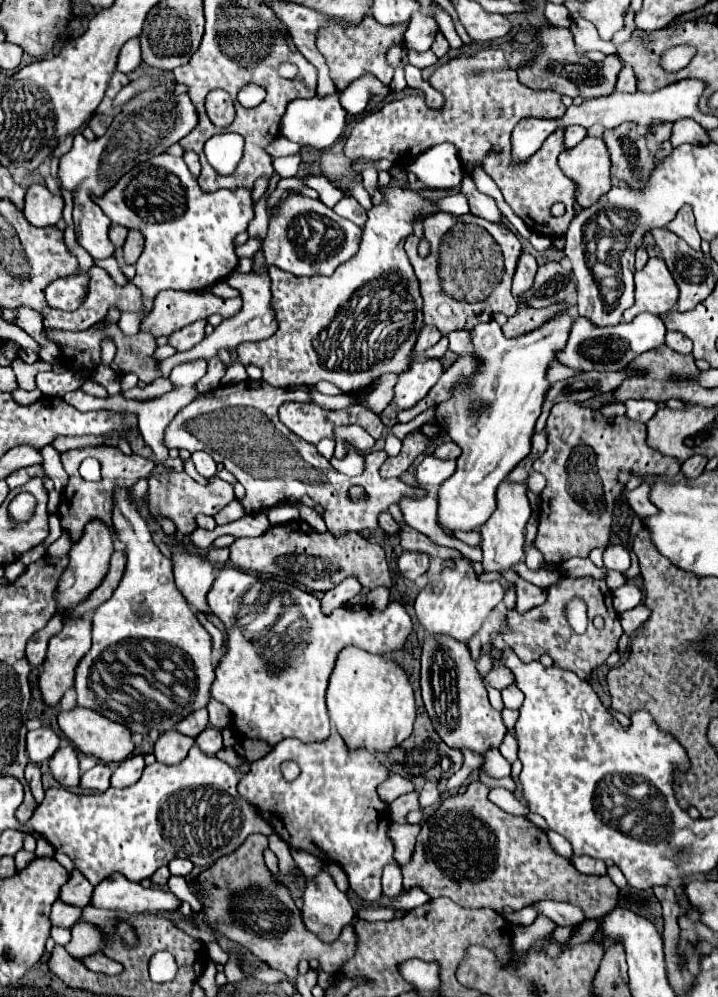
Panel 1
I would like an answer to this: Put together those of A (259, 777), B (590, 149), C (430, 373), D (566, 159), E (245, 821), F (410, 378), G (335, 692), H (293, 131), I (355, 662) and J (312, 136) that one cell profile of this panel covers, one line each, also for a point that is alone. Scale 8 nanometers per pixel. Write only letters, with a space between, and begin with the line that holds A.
A
B D
C F
E
G I
H J

